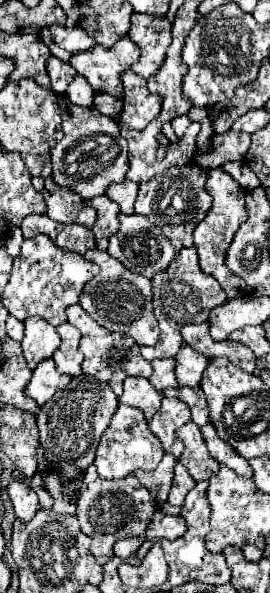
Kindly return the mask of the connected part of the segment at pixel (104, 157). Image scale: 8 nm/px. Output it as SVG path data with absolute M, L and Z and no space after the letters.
M61 97L63 107L63 131L65 137L53 147L53 181L79 193L85 201L97 195L105 195L111 183L123 183L127 163L127 141L119 135L119 125L105 115L99 115L95 107L77 107L67 97Z

